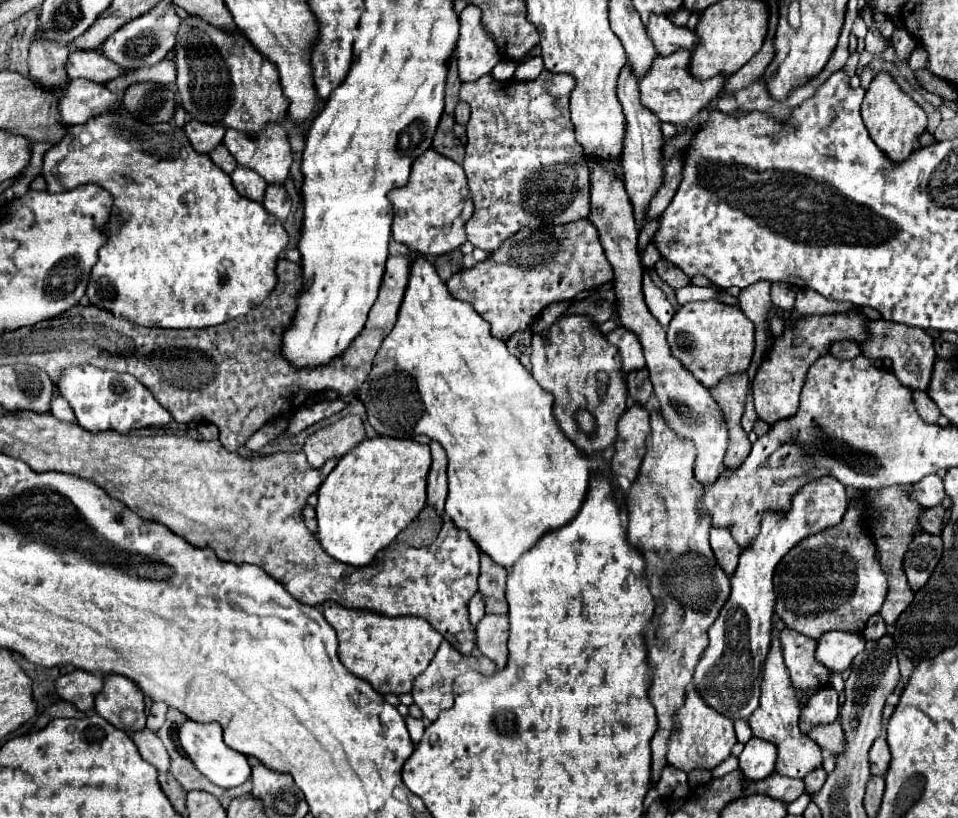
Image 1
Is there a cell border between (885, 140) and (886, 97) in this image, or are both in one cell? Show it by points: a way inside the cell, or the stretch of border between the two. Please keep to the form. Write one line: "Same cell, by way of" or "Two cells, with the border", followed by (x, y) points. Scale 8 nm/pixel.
Same cell, by way of (885, 132)

